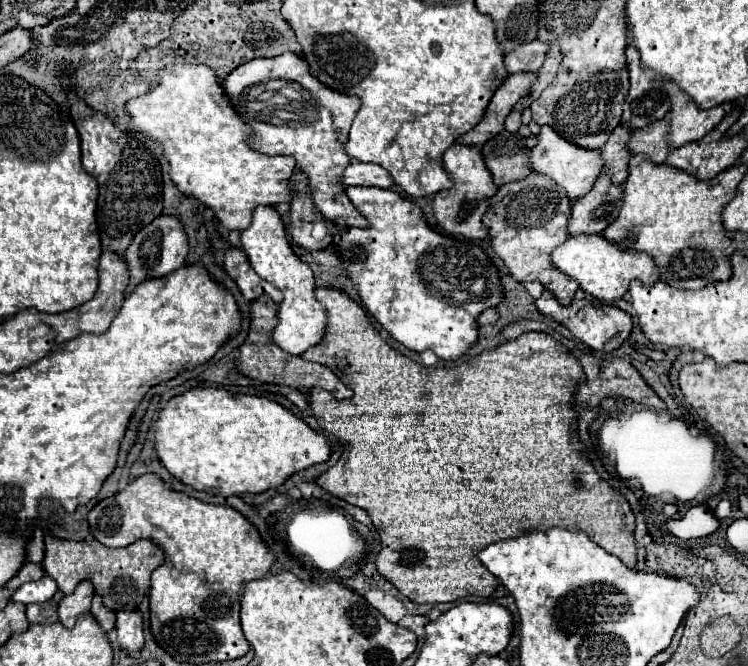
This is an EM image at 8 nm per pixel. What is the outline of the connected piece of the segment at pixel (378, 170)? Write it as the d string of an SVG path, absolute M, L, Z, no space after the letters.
M352 161L344 173L342 173L342 185L368 185L368 187L380 187L388 189L392 187L392 179L386 169L374 163L360 163Z

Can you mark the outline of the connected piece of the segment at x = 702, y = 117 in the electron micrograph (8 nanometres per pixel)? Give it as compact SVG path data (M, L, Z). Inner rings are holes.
M674 89L670 91L670 103L672 103L670 113L668 113L670 131L666 135L670 149L678 149L690 141L702 139L732 109L732 103L722 103L708 111L702 111L680 89L676 93L674 93Z

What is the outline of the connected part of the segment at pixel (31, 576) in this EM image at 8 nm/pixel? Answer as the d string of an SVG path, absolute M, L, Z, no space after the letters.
M24 563L22 567L20 567L20 571L4 585L4 589L12 589L12 591L16 591L22 583L26 583L26 581L34 581L34 579L40 579L44 575L44 571L40 569L40 565L38 563Z

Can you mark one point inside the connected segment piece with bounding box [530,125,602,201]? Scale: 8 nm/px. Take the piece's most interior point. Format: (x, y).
(575, 170)

